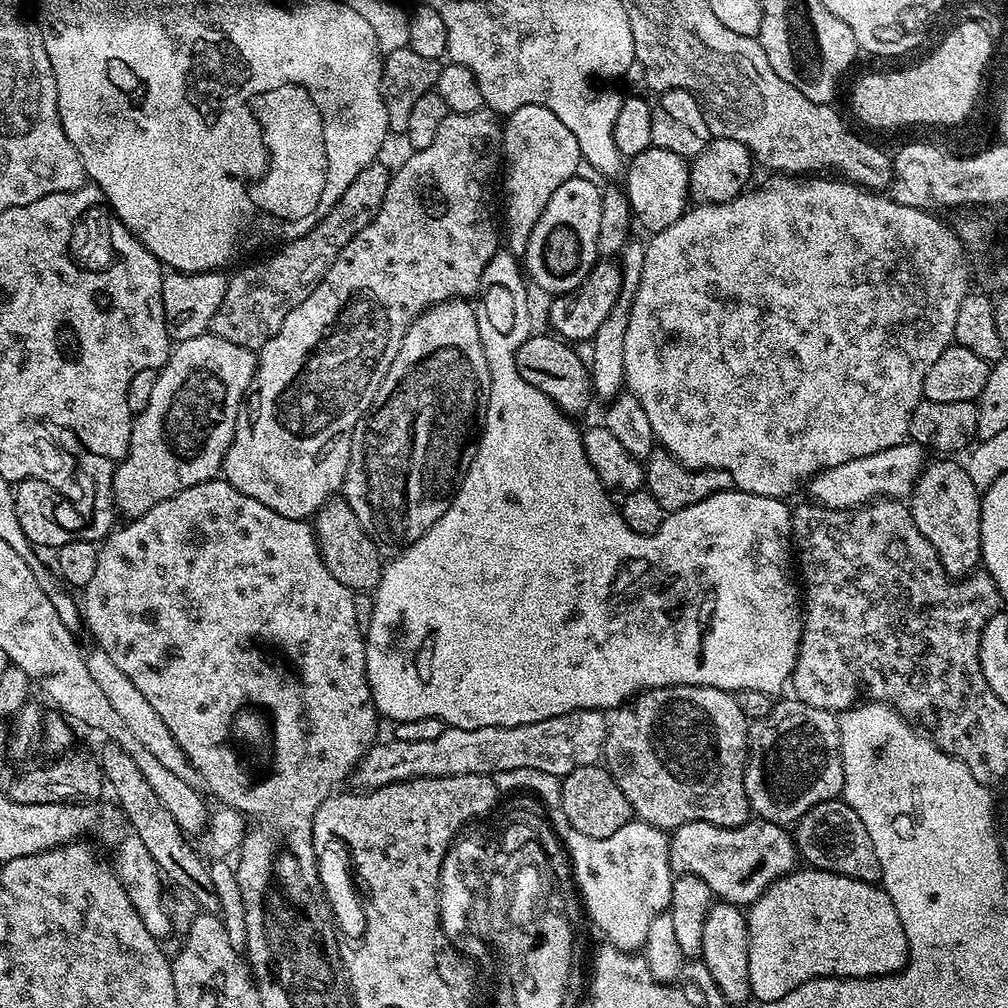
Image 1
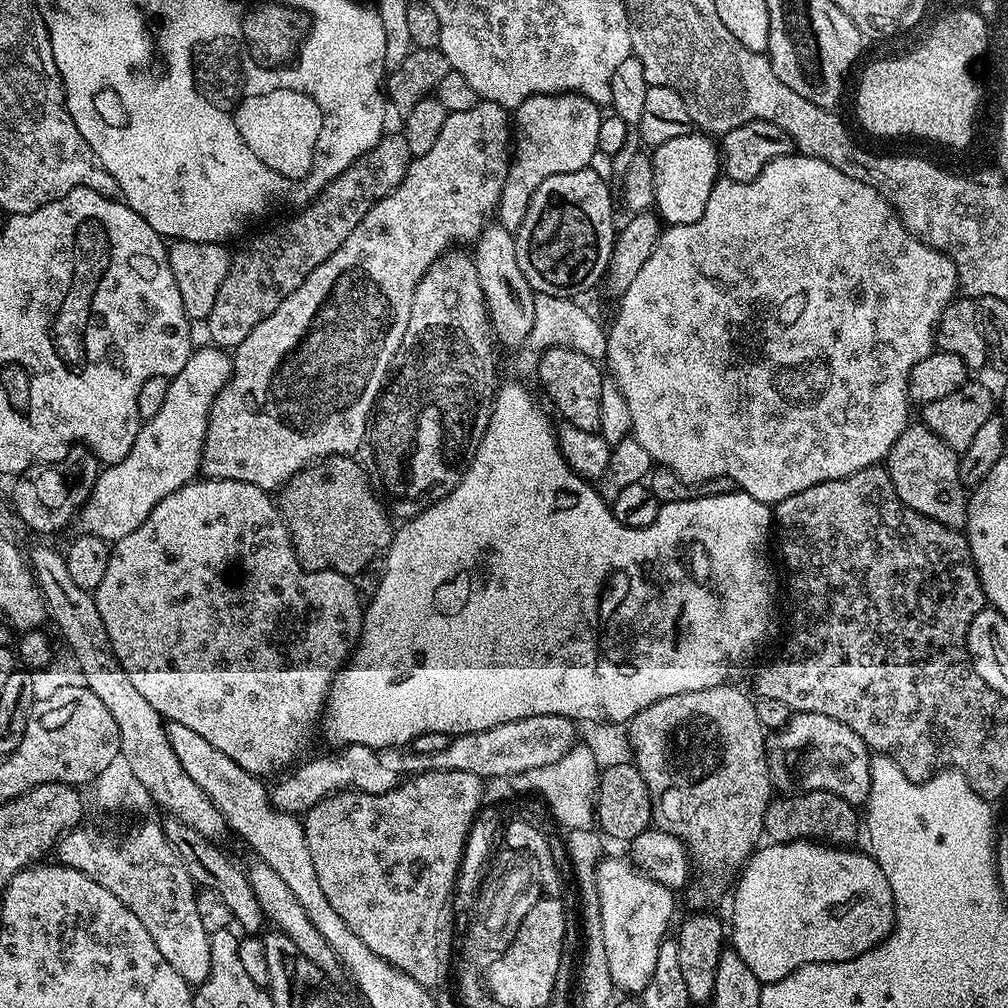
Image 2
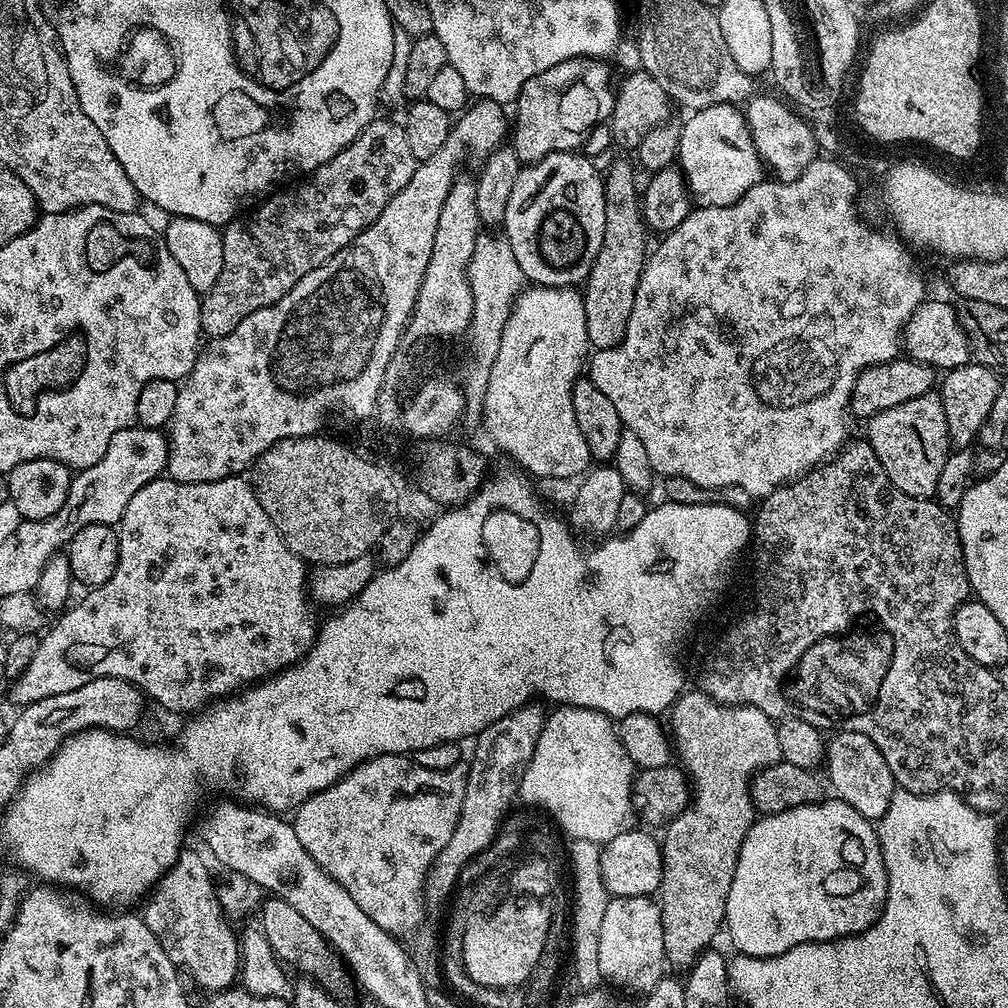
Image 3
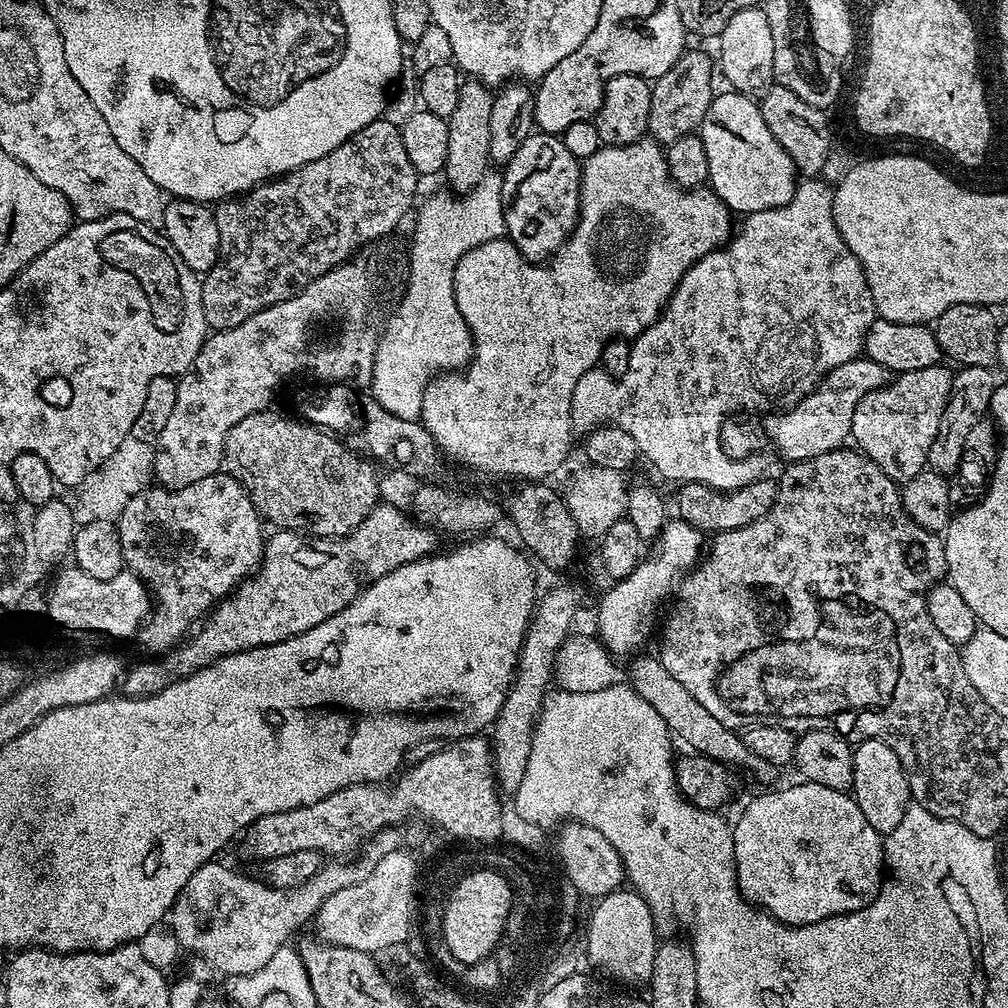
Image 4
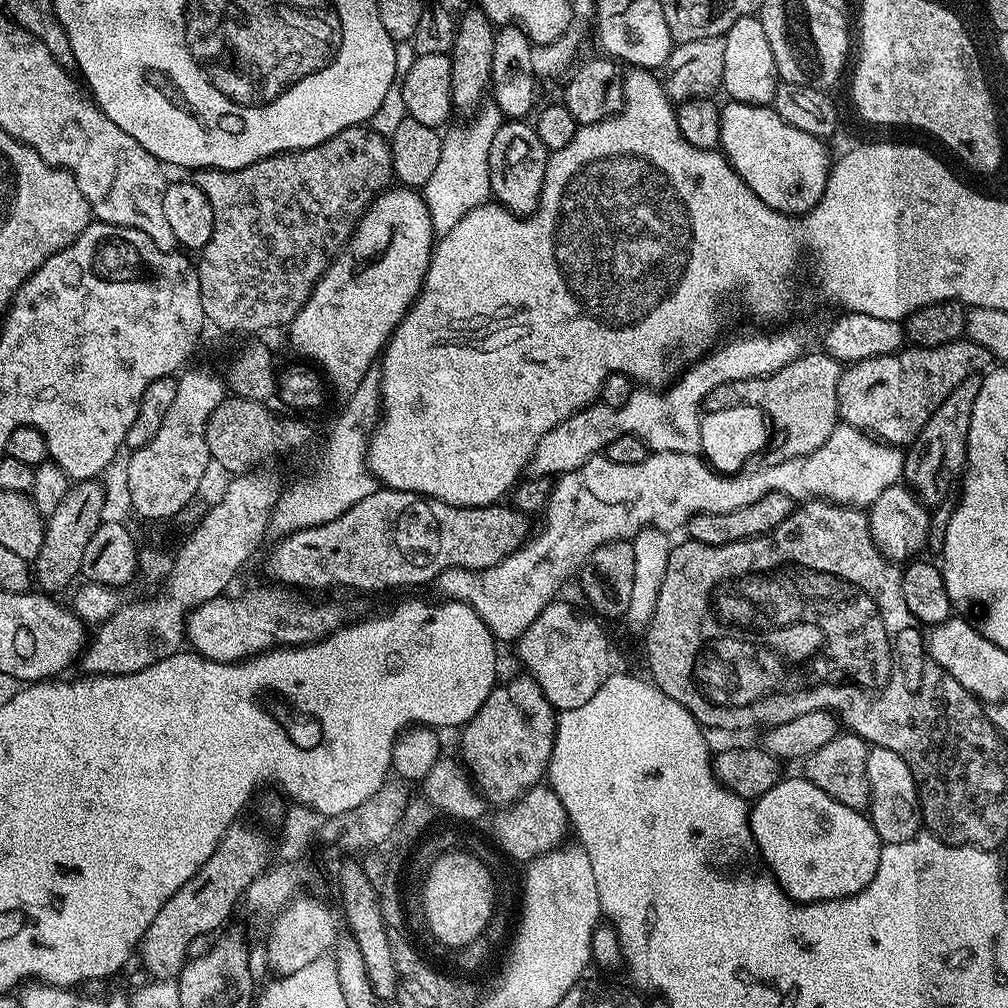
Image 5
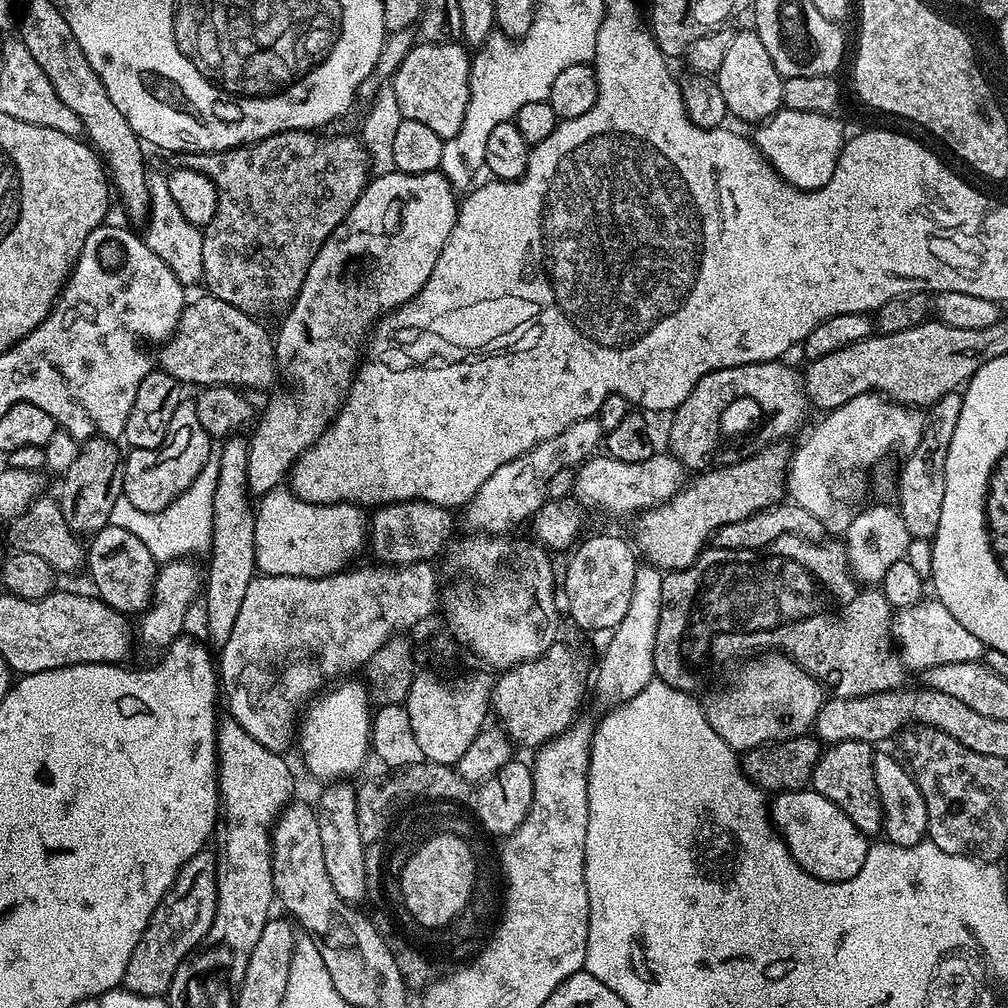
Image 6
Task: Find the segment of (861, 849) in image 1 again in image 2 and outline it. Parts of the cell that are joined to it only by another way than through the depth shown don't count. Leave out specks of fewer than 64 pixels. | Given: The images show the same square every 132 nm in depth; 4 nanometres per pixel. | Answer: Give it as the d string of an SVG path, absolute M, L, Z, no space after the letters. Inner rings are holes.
M826 790L800 792L796 796L777 795L768 804L764 815L764 836L769 841L785 844L791 840L814 840L833 846L855 845L856 835L861 835L862 820L856 817L857 809L846 798Z

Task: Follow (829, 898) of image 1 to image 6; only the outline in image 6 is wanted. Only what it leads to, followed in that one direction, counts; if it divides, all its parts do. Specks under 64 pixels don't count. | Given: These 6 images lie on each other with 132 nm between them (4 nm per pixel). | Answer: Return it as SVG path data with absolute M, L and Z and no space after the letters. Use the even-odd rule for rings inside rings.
M784 790L779 793L777 800L770 804L770 819L776 826L776 831L784 839L784 845L790 850L790 854L811 876L820 880L849 880L862 870L862 862L866 862L866 854L870 847L869 837L846 818L846 814L834 802L822 798L822 794L811 790Z

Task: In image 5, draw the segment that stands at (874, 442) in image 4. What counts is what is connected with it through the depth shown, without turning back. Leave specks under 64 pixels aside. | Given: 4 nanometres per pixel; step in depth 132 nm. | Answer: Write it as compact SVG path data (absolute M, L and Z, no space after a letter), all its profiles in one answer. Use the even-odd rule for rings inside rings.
M961 338L937 348L905 346L898 352L849 364L841 371L838 382L839 419L886 444L911 446L950 390L958 382L983 373L993 360L986 346Z

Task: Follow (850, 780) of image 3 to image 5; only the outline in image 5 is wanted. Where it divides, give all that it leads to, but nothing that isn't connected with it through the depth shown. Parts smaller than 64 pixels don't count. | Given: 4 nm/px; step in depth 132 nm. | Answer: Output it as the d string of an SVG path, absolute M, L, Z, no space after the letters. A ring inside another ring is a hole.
M872 746L866 758L866 778L870 782L870 802L866 812L881 841L884 844L897 844L921 835L920 799L910 766L906 766L906 762L902 762L894 750Z

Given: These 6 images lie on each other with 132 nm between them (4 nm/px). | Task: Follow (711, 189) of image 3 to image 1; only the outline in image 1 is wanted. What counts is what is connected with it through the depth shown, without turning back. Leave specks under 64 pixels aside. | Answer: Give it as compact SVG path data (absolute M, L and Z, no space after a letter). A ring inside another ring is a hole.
M658 147L647 148L642 154L631 157L626 164L626 176L628 172L628 204L632 207L632 215L637 225L655 234L666 230L678 218L684 215L690 204L690 193L688 190L688 171L690 164L685 157L662 150Z

